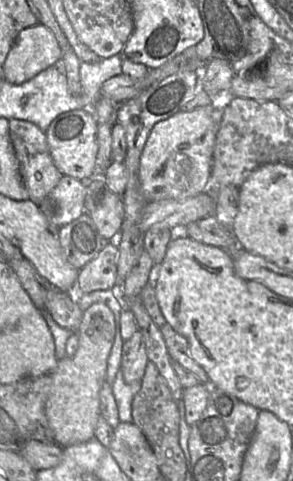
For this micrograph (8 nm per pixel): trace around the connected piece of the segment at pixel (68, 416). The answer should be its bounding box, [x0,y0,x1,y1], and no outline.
[45,303,115,448]

